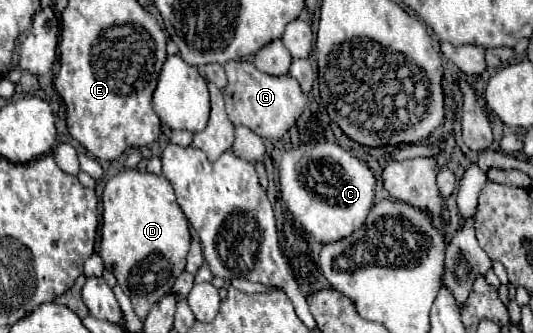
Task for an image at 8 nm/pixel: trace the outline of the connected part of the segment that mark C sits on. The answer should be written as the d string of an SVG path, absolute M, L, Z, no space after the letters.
M335 143L291 149L281 159L281 199L303 229L321 243L343 239L365 223L373 205L373 189L375 177L369 167Z

